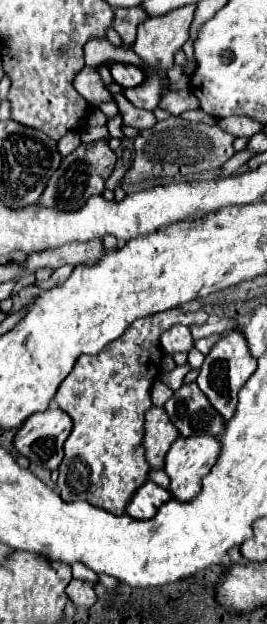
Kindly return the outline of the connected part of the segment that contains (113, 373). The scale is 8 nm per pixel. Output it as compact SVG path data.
M182 308L158 312L156 316L138 318L118 340L110 342L102 352L96 356L80 356L72 368L72 372L66 376L66 380L60 384L54 400L56 404L70 414L74 420L72 434L68 436L64 444L64 460L60 464L60 476L58 476L58 488L60 498L64 502L76 502L76 500L88 500L88 504L98 506L106 512L112 512L116 516L122 516L126 512L126 504L134 496L134 492L146 484L150 466L141 446L144 437L145 412L153 404L150 400L150 388L156 376L162 370L162 350L160 350L160 334L168 330L174 324L204 324L208 320L208 314L204 310L186 312Z

